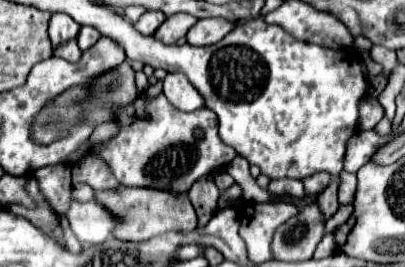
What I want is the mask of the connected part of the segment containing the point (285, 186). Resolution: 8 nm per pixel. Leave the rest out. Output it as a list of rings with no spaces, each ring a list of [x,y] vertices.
[[[275,179],[269,183],[267,191],[271,195],[281,195],[281,197],[291,197],[291,199],[301,199],[303,193],[303,183],[295,179]]]

